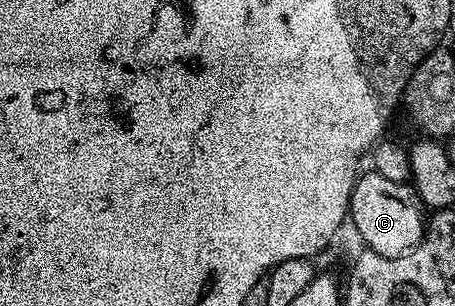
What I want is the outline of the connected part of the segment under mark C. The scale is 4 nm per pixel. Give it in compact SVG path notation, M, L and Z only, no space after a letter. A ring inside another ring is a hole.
M366 170L354 183L348 220L351 225L354 223L359 238L369 251L385 256L402 256L422 241L424 205L419 193L409 183L392 182L381 174Z

